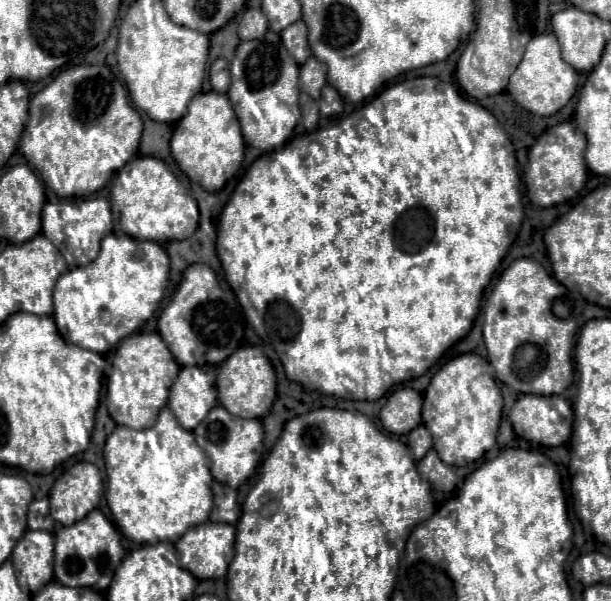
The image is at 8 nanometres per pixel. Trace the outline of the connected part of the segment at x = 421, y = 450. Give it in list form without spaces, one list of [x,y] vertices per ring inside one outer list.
[[[419,425],[409,433],[409,449],[413,451],[413,457],[419,461],[425,457],[425,453],[431,449],[431,435],[425,429],[425,425]]]

